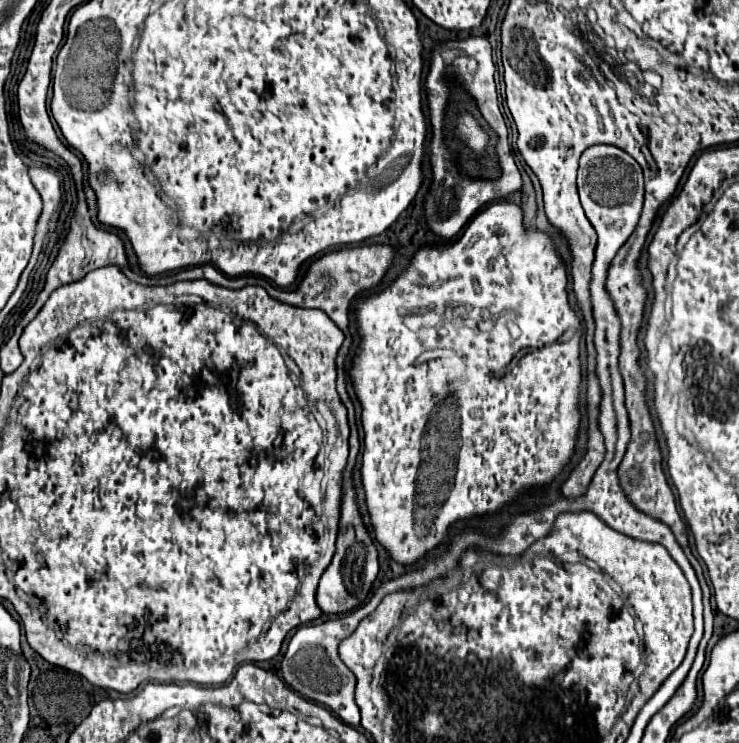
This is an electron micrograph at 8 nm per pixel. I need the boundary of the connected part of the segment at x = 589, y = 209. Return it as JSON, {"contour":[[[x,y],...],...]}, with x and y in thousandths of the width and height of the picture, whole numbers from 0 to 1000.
{"contour":[[[804,194],[793,199],[785,210],[785,226],[782,226],[782,258],[785,272],[793,285],[793,293],[804,304],[809,315],[806,328],[806,347],[801,358],[801,380],[798,380],[798,401],[801,401],[801,423],[806,431],[804,444],[804,466],[820,466],[828,463],[825,452],[831,447],[831,436],[836,436],[836,425],[831,420],[828,404],[823,393],[817,390],[820,380],[820,363],[836,334],[850,323],[855,310],[863,301],[869,272],[871,272],[871,248],[869,248],[869,226],[866,221],[847,207],[844,202],[825,197],[825,194]]]}

